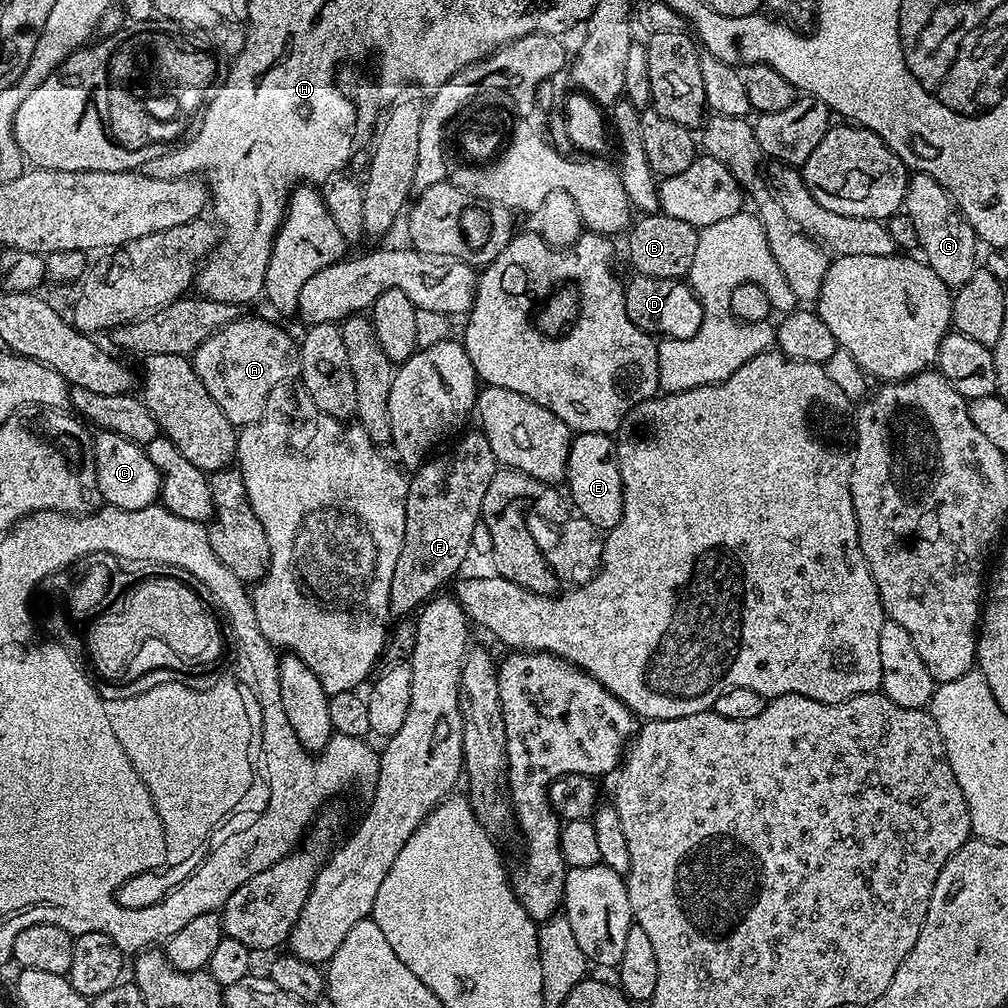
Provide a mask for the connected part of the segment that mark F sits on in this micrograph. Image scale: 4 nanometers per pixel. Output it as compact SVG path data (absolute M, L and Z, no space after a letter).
M465 431L465 436L449 452L425 459L411 473L406 498L406 534L402 538L402 554L398 554L398 566L394 566L394 578L390 581L388 610L393 617L411 617L433 599L443 589L440 587L457 575L455 572L463 566L472 548L472 535L476 528L478 532L481 523L482 498L486 498L490 478L498 471L490 442L483 431L475 431Z

